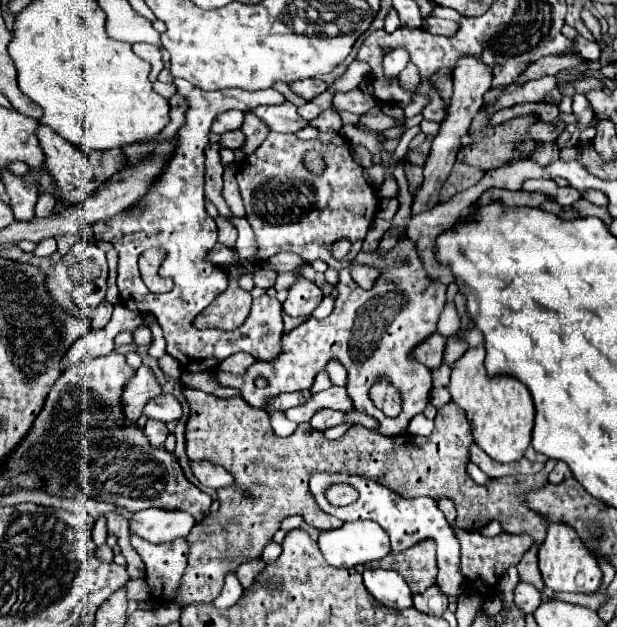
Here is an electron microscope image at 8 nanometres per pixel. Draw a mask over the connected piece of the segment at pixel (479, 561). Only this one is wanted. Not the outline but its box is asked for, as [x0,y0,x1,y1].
[438,498,534,596]

